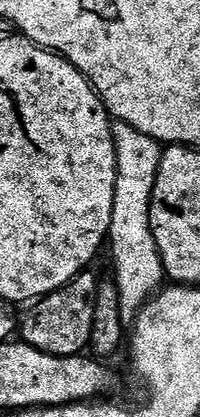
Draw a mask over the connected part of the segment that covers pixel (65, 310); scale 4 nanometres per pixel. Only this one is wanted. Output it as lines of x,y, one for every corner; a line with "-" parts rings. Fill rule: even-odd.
85,269
54,293
35,300
27,308
29,311
25,313
24,320
21,323
19,320
19,338
42,353
58,357
70,357
87,352
90,328
94,325
94,297
97,282
98,275
95,275
92,269

